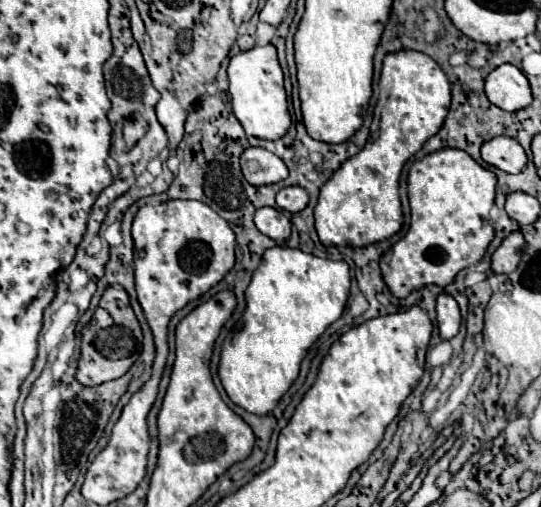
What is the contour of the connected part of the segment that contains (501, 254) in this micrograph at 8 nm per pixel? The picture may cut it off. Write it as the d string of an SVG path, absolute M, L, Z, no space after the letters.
M513 231L511 235L507 235L503 239L499 249L493 253L491 269L495 273L511 273L511 271L515 271L519 261L521 261L523 249L525 249L525 239L523 239L521 231Z

